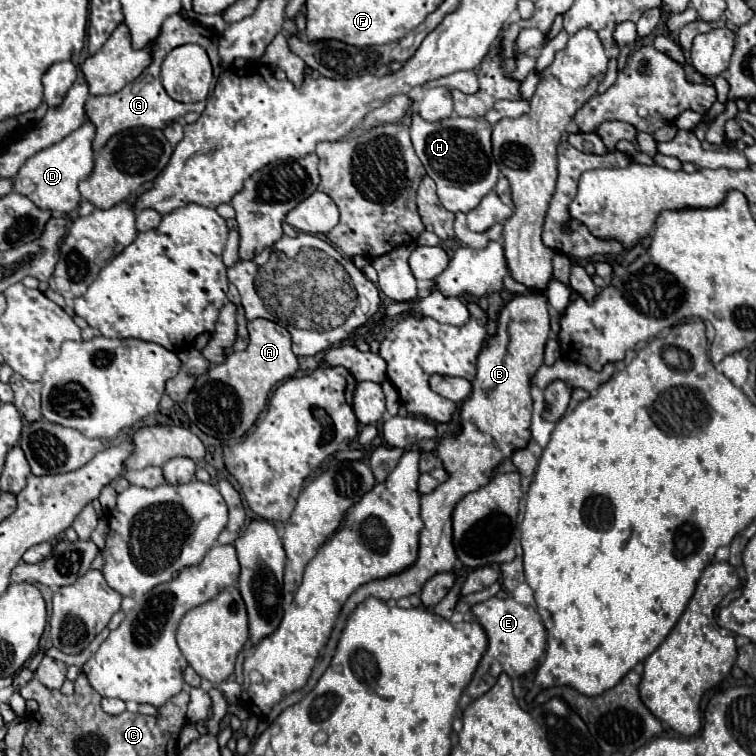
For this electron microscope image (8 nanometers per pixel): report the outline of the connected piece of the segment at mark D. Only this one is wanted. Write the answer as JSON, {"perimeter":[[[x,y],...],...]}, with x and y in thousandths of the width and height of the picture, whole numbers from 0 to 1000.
{"perimeter":[[[112,160],[104,171],[99,171],[94,179],[89,179],[78,189],[36,210],[17,237],[20,253],[38,261],[52,276],[94,282],[107,266],[107,258],[102,250],[104,239],[115,237],[123,226],[123,197],[120,197],[123,181],[126,181],[126,165]]]}

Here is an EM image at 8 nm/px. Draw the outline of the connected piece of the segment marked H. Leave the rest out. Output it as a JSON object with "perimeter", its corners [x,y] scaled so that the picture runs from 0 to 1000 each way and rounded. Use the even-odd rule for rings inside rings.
{"perimeter":[[[546,152],[544,187],[565,231],[578,242],[578,258],[591,279],[620,282],[655,247],[660,221],[649,205],[649,163],[644,157],[594,155],[567,163]]]}

